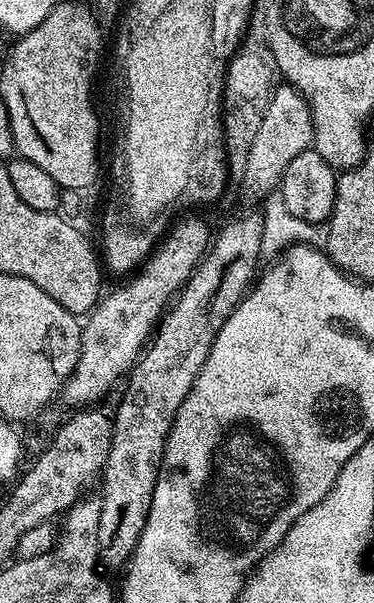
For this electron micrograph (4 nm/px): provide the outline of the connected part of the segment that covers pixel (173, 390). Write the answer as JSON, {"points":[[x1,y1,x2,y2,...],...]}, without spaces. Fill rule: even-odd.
{"points":[[261,213,242,214,234,218,222,231,213,235,206,257,199,262,186,281,186,287,179,292,166,308,166,313,158,319,157,326,150,336,142,355,130,369,125,379,126,391,118,402,118,411,113,411,114,431,108,448,108,460,100,475,100,544,98,545,98,561,103,567,121,571,129,562,132,552,144,530,144,520,148,516,148,508,152,504,152,492,156,488,158,474,162,471,162,454,166,450,168,432,176,420,176,412,180,404,188,396,194,386,196,376,200,376,200,368,204,368,204,360,220,332,220,328,232,316,238,303,246,297,256,278,259,269,258,258,262,252,262,216]]}

